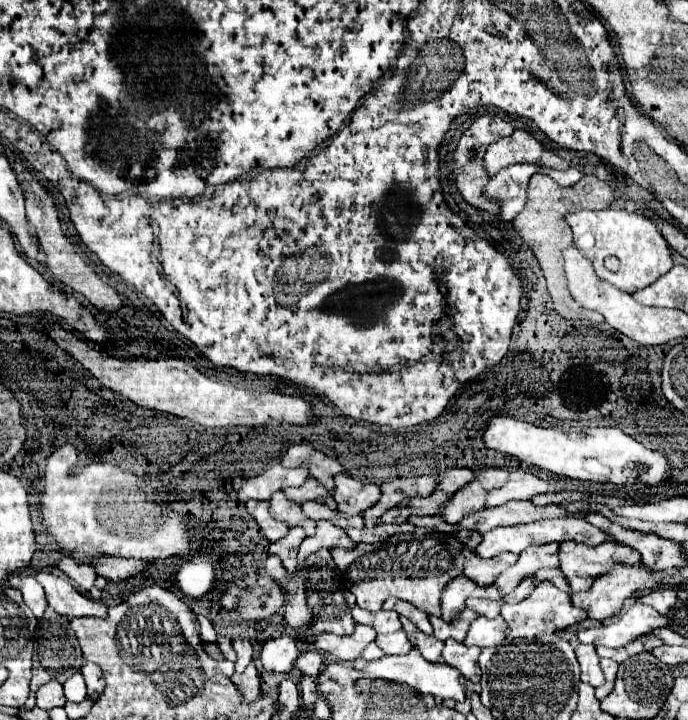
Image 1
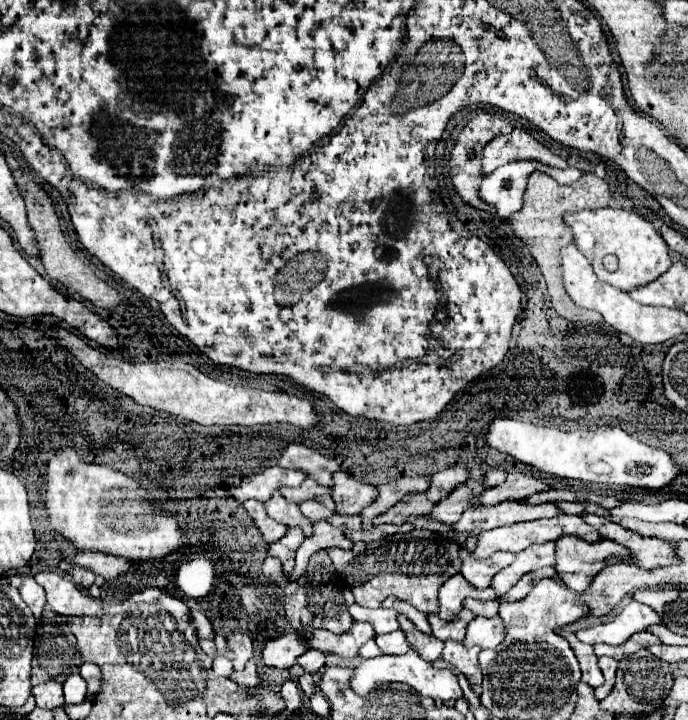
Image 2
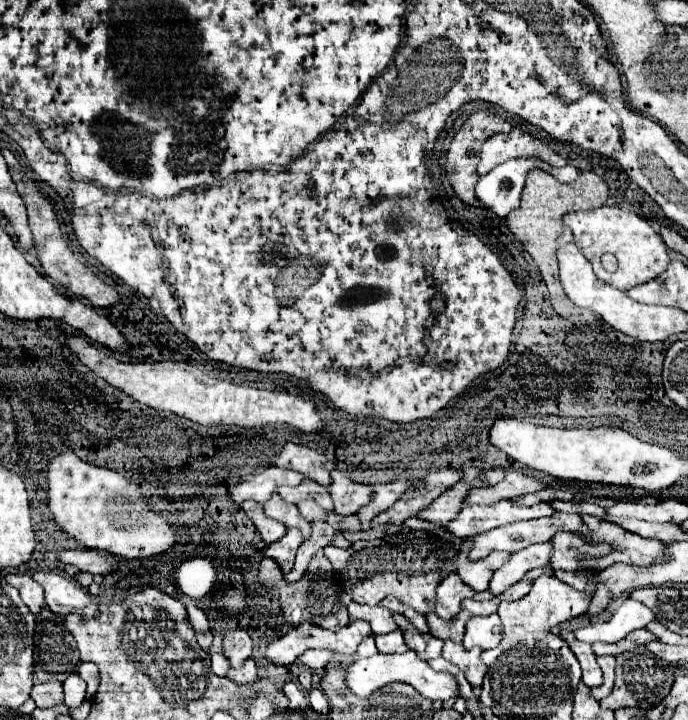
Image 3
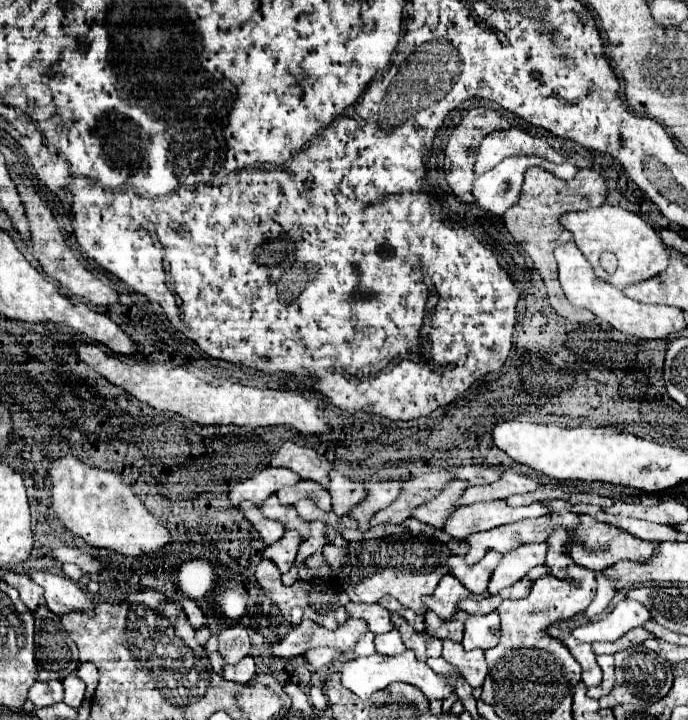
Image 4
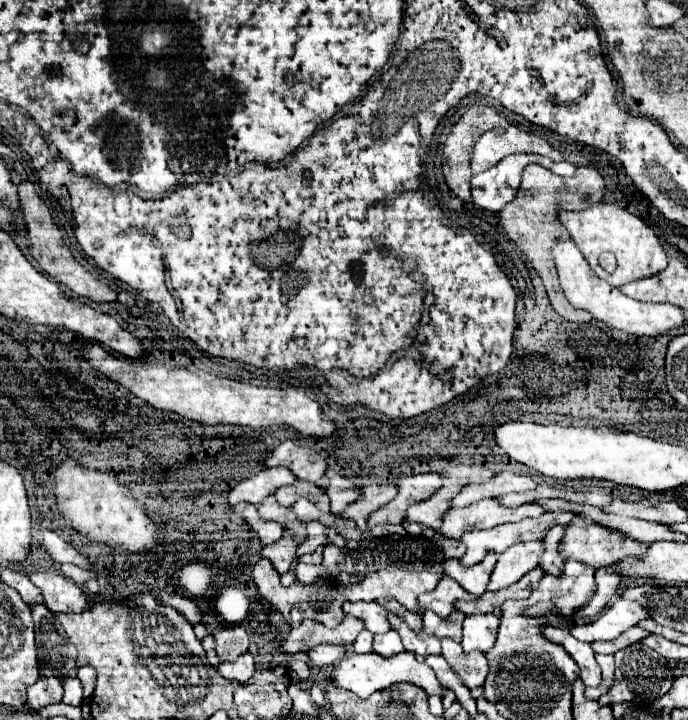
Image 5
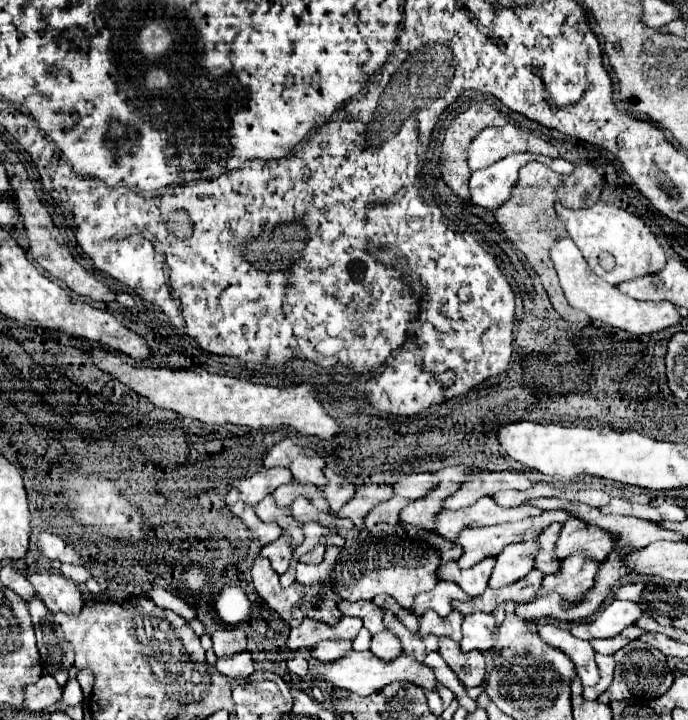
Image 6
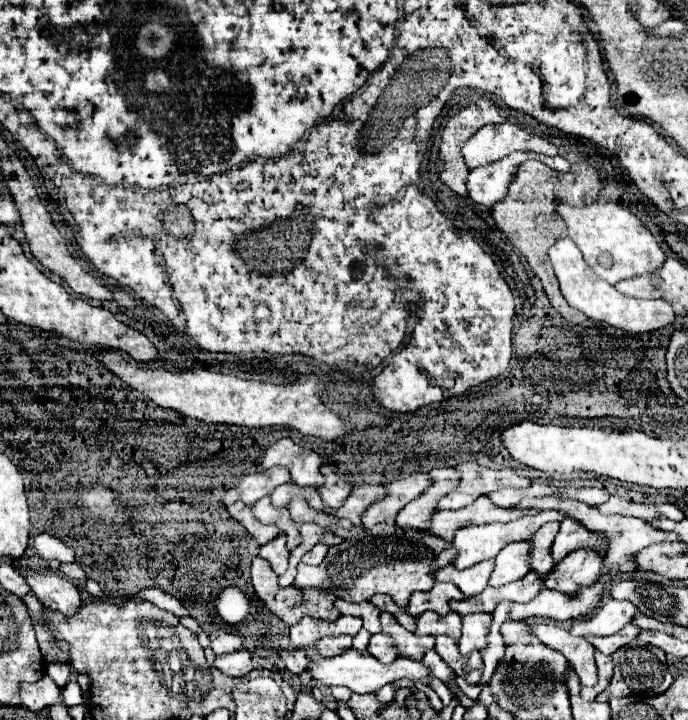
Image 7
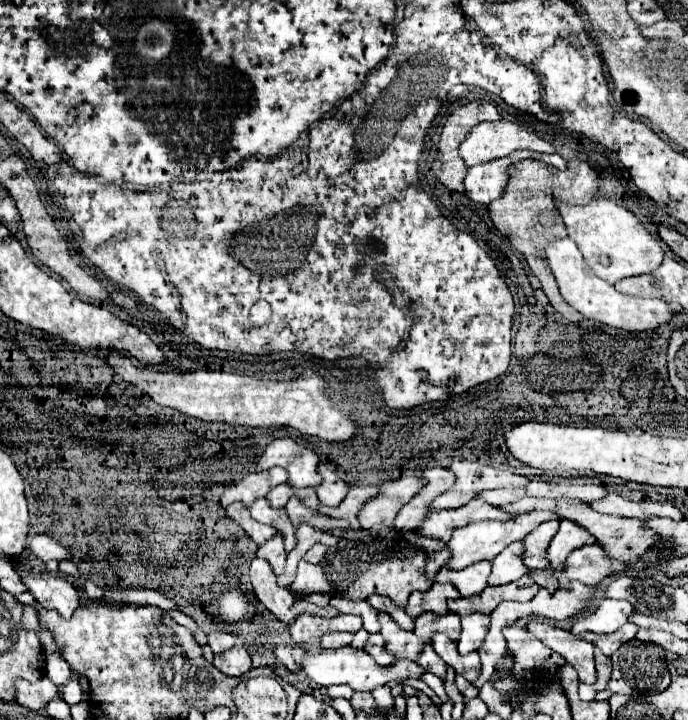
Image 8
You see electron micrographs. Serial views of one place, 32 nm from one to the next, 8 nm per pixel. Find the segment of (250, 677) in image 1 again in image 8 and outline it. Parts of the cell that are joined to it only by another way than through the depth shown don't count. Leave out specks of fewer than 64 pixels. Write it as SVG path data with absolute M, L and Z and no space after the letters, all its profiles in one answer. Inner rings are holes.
M236 646L224 654L216 654L214 666L226 676L242 676L252 668L252 660L244 646Z

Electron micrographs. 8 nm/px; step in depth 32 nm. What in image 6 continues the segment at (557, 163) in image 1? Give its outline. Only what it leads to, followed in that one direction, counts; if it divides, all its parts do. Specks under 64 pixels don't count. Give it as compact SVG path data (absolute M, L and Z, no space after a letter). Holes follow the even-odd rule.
M506 124L502 128L486 128L472 140L468 148L468 166L470 170L488 168L496 160L514 152L534 152L560 158L558 150L550 142L532 132L524 132L512 124Z

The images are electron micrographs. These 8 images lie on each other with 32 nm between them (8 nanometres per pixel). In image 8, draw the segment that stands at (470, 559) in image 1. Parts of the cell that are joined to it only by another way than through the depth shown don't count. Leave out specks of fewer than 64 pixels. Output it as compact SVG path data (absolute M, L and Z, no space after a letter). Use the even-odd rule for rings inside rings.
M476 562L464 570L442 568L434 580L454 584L462 596L476 596L488 586L486 580L490 576L490 570L492 570L492 562Z

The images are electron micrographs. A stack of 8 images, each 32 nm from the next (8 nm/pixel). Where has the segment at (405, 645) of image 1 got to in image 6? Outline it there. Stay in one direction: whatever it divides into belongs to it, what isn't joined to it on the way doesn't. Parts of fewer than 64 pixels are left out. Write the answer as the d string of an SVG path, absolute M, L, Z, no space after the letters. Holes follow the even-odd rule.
M382 632L382 634L376 634L376 636L372 638L370 650L372 650L378 658L382 658L382 660L392 660L392 658L396 658L396 656L402 652L402 646L400 646L400 640L398 640L398 638L392 640L392 636L388 636L388 634Z

